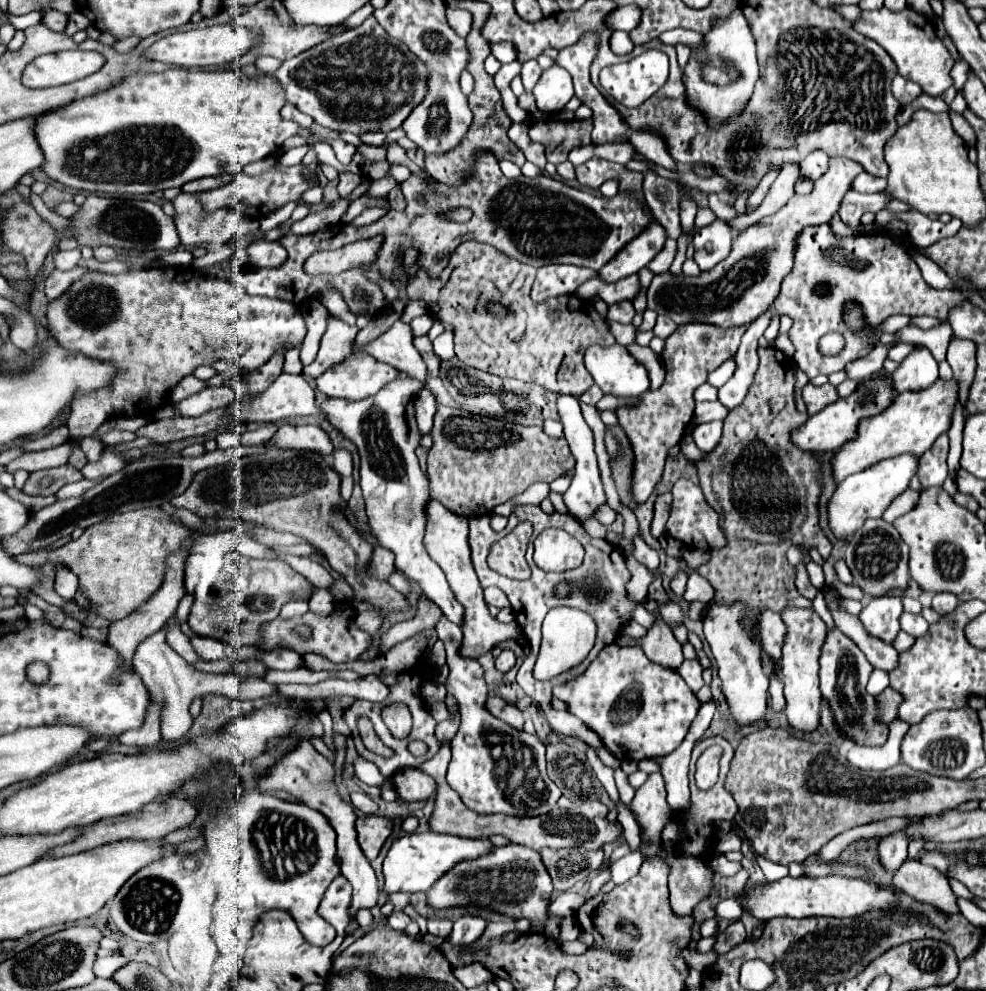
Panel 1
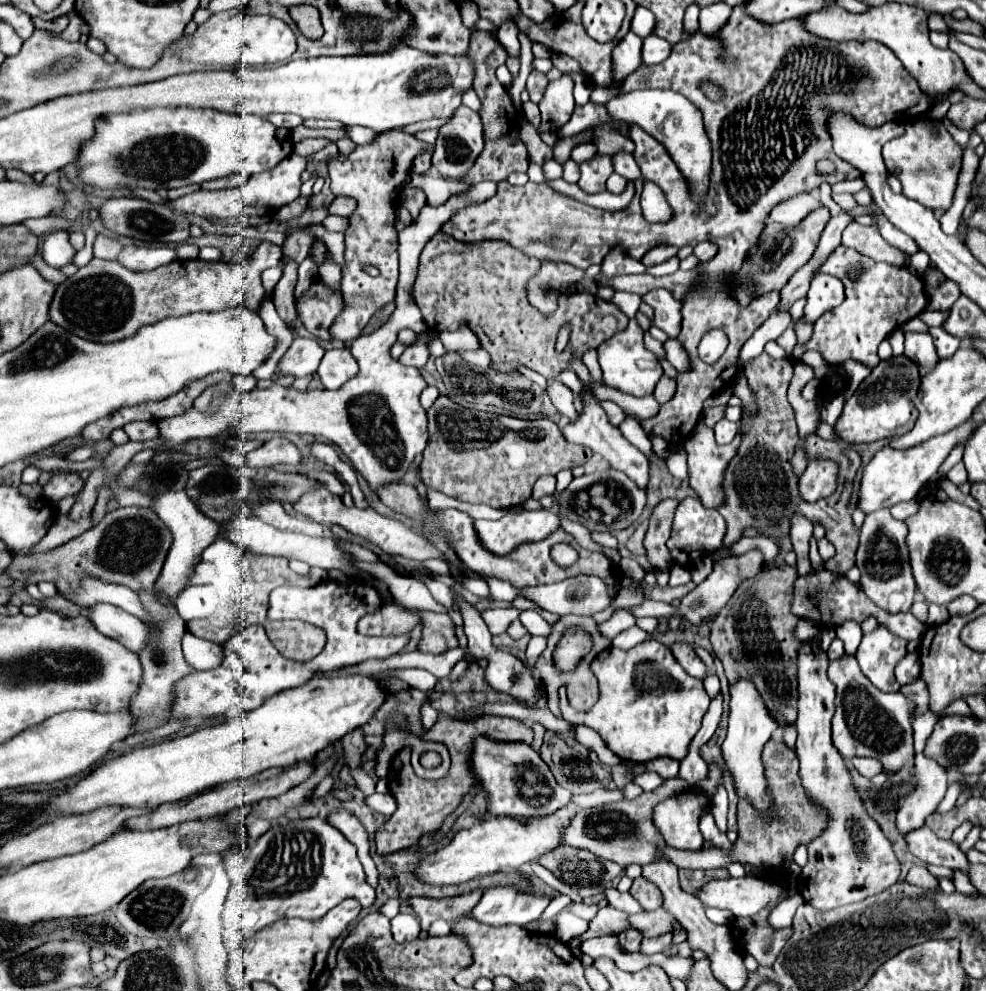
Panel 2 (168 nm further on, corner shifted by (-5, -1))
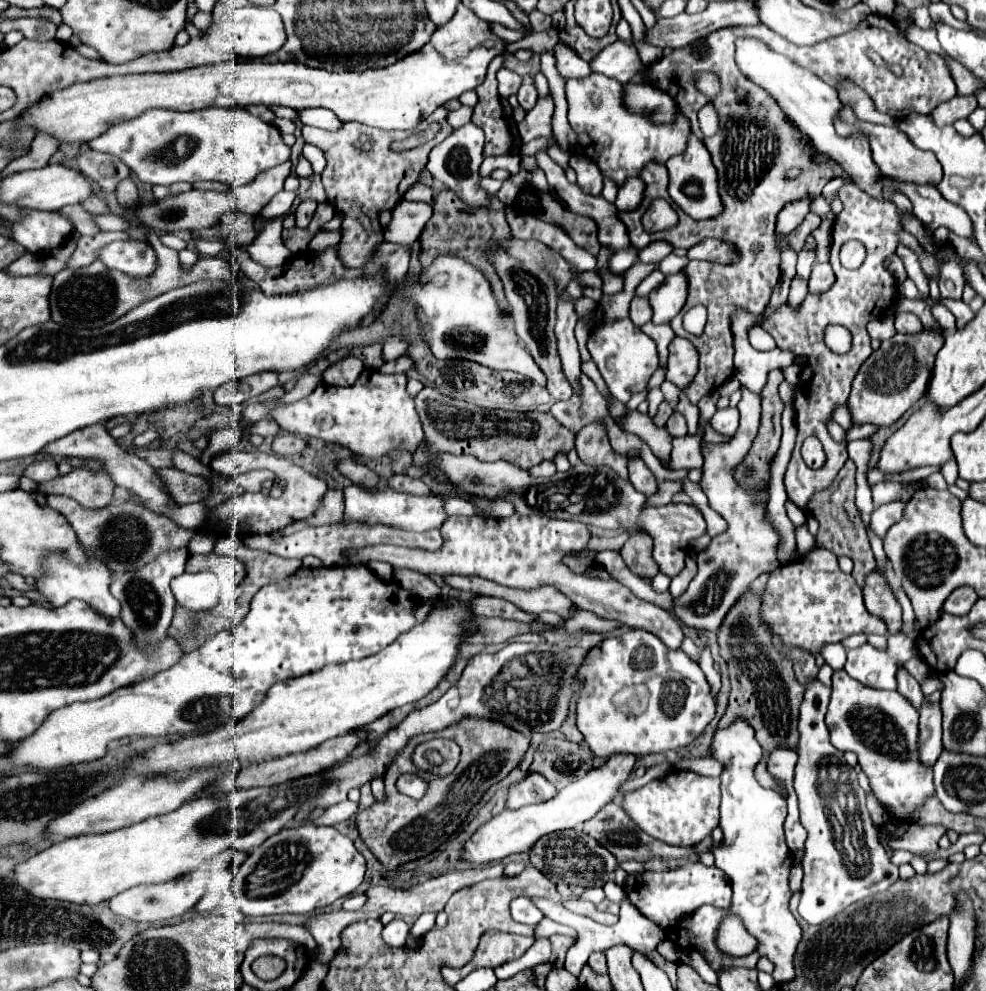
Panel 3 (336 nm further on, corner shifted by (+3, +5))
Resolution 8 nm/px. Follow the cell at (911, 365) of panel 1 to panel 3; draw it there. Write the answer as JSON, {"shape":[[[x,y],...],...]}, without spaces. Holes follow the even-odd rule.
{"shape":[[[896,313],[894,327],[898,333],[918,333],[922,329],[922,323],[914,313]]]}

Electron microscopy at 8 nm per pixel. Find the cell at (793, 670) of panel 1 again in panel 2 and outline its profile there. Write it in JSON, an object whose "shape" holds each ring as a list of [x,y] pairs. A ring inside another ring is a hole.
{"shape":[[[812,639],[812,641],[802,643],[802,647],[798,651],[798,695],[800,697],[798,697],[798,719],[796,719],[796,729],[798,729],[796,753],[800,759],[800,779],[802,779],[806,793],[814,801],[828,807],[832,821],[830,821],[828,829],[808,845],[808,863],[800,873],[798,889],[804,897],[804,901],[820,911],[862,901],[870,895],[884,891],[886,887],[894,885],[896,881],[900,881],[900,863],[892,851],[892,845],[886,839],[886,835],[880,831],[878,823],[868,815],[868,811],[856,791],[856,785],[852,781],[852,775],[844,763],[844,757],[836,751],[836,747],[830,739],[830,719],[834,715],[834,685],[828,681],[826,669],[828,669],[828,655],[826,655],[826,651],[820,649],[818,641]]]}

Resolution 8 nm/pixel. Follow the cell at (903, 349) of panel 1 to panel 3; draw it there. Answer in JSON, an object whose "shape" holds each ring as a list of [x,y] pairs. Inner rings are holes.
{"shape":[[[880,315],[876,317],[874,321],[868,323],[868,333],[872,339],[878,339],[878,341],[886,341],[886,339],[892,339],[896,335],[896,329],[894,329],[894,317],[892,315]]]}

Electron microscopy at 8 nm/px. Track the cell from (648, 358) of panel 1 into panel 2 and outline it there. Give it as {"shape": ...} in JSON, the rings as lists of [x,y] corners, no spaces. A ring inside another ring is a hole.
{"shape":[[[664,375],[664,377],[658,381],[656,389],[654,389],[656,401],[658,401],[658,403],[666,403],[666,401],[670,401],[670,399],[674,397],[674,393],[676,393],[676,381],[670,379],[668,375]]]}

